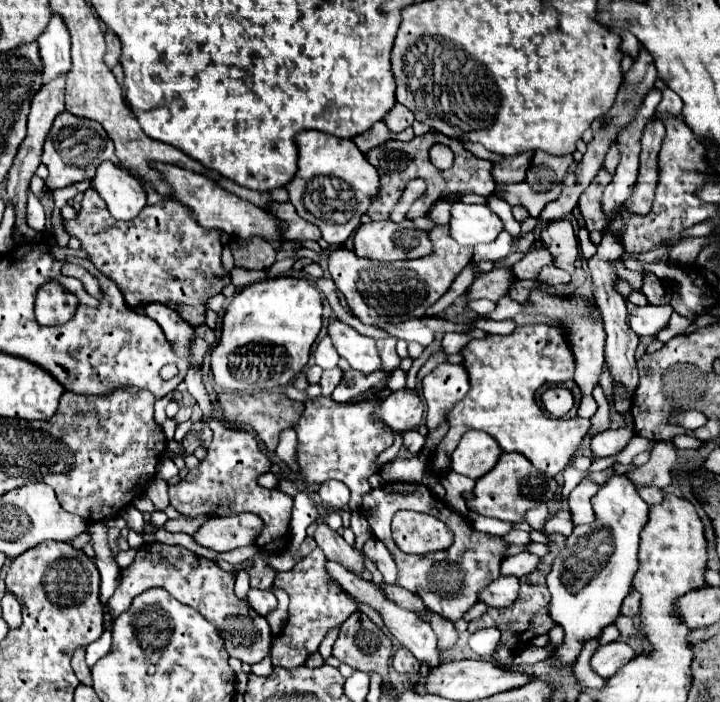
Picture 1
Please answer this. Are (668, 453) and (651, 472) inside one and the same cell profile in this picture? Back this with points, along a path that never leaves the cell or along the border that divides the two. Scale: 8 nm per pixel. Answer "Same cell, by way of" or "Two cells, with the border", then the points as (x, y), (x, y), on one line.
Same cell, by way of (657, 463)

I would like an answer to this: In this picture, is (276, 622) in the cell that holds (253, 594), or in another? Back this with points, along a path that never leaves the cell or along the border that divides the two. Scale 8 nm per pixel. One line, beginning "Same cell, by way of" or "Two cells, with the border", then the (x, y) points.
Two cells, with the border (266, 618), (277, 607), (277, 599), (273, 590)

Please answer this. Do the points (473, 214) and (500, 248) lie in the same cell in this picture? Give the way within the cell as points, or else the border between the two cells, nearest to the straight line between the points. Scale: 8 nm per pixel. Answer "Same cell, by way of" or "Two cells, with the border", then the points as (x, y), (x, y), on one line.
Two cells, with the border (471, 249), (480, 244), (492, 243), (499, 237), (498, 235), (502, 232), (502, 230), (504, 230)

